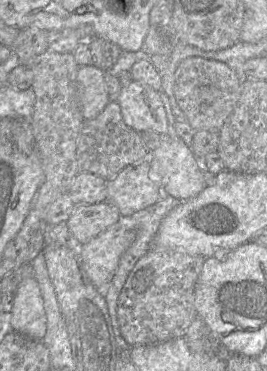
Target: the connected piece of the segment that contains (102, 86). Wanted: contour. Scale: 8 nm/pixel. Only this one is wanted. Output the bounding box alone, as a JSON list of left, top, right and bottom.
[77,66,110,120]

